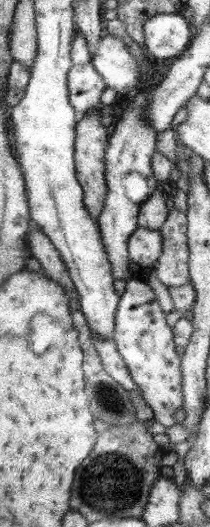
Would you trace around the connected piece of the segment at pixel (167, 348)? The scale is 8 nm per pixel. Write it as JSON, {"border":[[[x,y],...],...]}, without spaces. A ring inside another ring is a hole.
{"border":[[[139,277],[127,280],[126,292],[120,296],[115,312],[113,340],[133,381],[142,390],[143,400],[154,411],[153,420],[169,428],[179,421],[174,413],[182,409],[183,374],[182,359],[176,352],[173,340],[173,328],[168,326],[165,316],[155,292],[145,280]]]}

